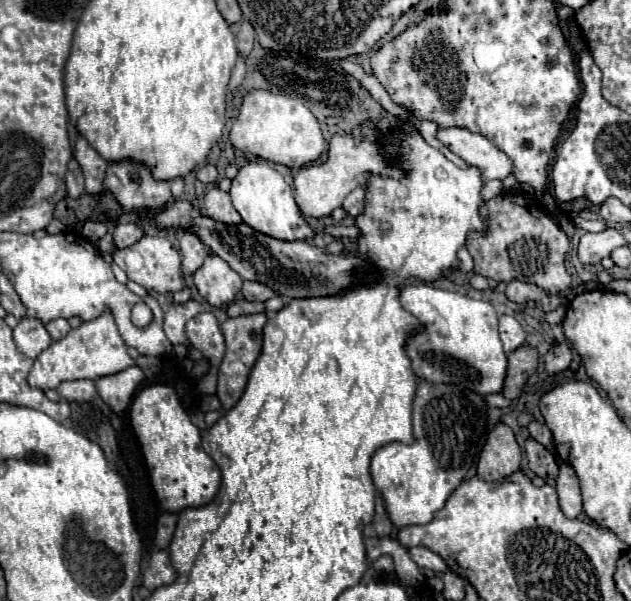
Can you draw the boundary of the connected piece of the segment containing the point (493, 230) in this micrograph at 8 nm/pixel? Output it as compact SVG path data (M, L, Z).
M519 194L495 196L481 204L479 214L485 220L485 230L471 230L465 248L473 256L475 272L497 282L509 282L513 278L533 282L547 294L561 294L571 286L571 276L565 270L565 254L569 250L569 238L565 232L537 206Z

